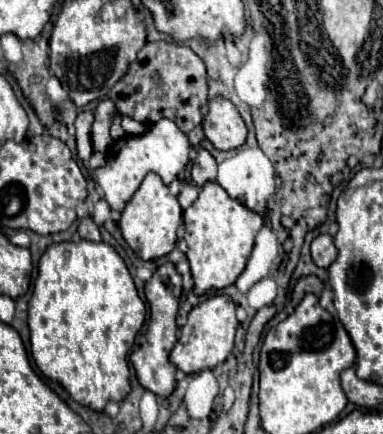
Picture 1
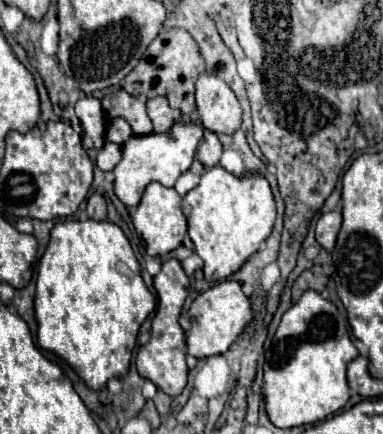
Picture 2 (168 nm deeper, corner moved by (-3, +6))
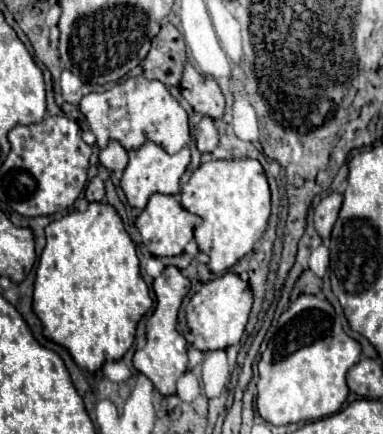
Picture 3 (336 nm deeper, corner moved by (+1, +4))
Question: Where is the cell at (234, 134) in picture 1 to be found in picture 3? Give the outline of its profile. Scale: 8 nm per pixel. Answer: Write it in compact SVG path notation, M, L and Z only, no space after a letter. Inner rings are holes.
M186 64L184 68L180 92L190 102L198 116L208 116L212 120L220 120L224 116L226 102L220 86L212 78L196 72L192 64Z

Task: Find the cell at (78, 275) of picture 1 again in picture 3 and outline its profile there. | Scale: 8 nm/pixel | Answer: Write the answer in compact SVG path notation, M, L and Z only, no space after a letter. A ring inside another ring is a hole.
M92 202L86 212L70 212L46 226L46 248L36 270L32 310L42 322L42 334L64 346L82 370L98 372L106 362L118 362L134 342L136 324L150 308L152 298L140 276L134 244L112 206Z

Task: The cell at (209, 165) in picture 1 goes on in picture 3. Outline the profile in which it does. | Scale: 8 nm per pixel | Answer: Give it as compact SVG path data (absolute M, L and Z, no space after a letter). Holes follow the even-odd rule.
M202 118L196 126L196 146L202 154L212 152L218 146L218 132L216 132L216 124L212 118Z

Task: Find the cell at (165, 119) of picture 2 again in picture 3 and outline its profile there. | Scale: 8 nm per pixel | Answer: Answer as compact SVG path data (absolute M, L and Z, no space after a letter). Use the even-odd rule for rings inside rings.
M144 76L128 78L106 92L86 94L80 100L80 112L94 132L98 148L104 148L108 140L118 140L126 150L130 150L146 140L152 140L168 154L176 154L190 142L186 110L176 102L176 98L172 98L162 82L148 82Z

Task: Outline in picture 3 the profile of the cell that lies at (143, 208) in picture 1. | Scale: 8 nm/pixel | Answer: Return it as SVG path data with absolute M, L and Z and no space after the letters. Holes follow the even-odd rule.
M152 194L146 208L142 210L142 214L136 218L136 228L140 232L142 244L144 248L162 258L162 256L176 256L184 252L184 246L192 240L194 236L194 226L200 222L200 218L196 218L194 214L190 214L188 210L184 210L180 206L180 202L174 196L166 196L166 194Z

